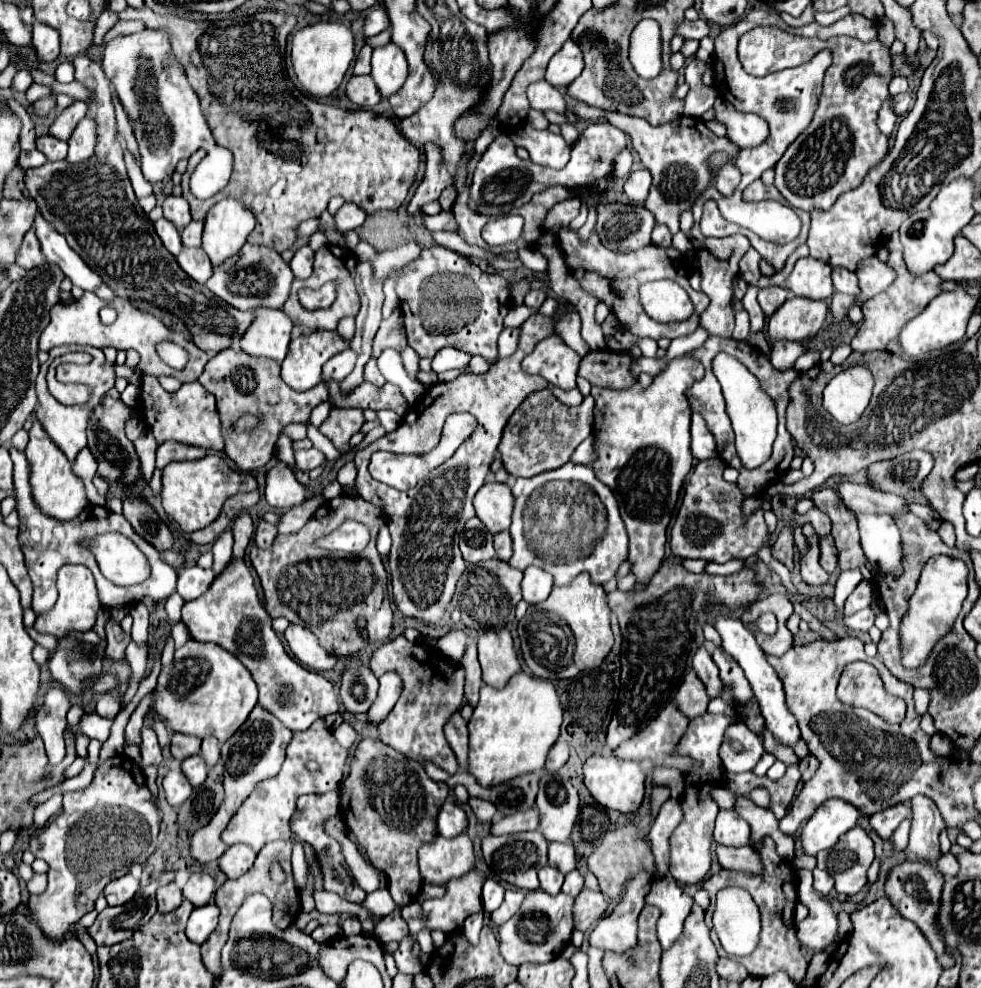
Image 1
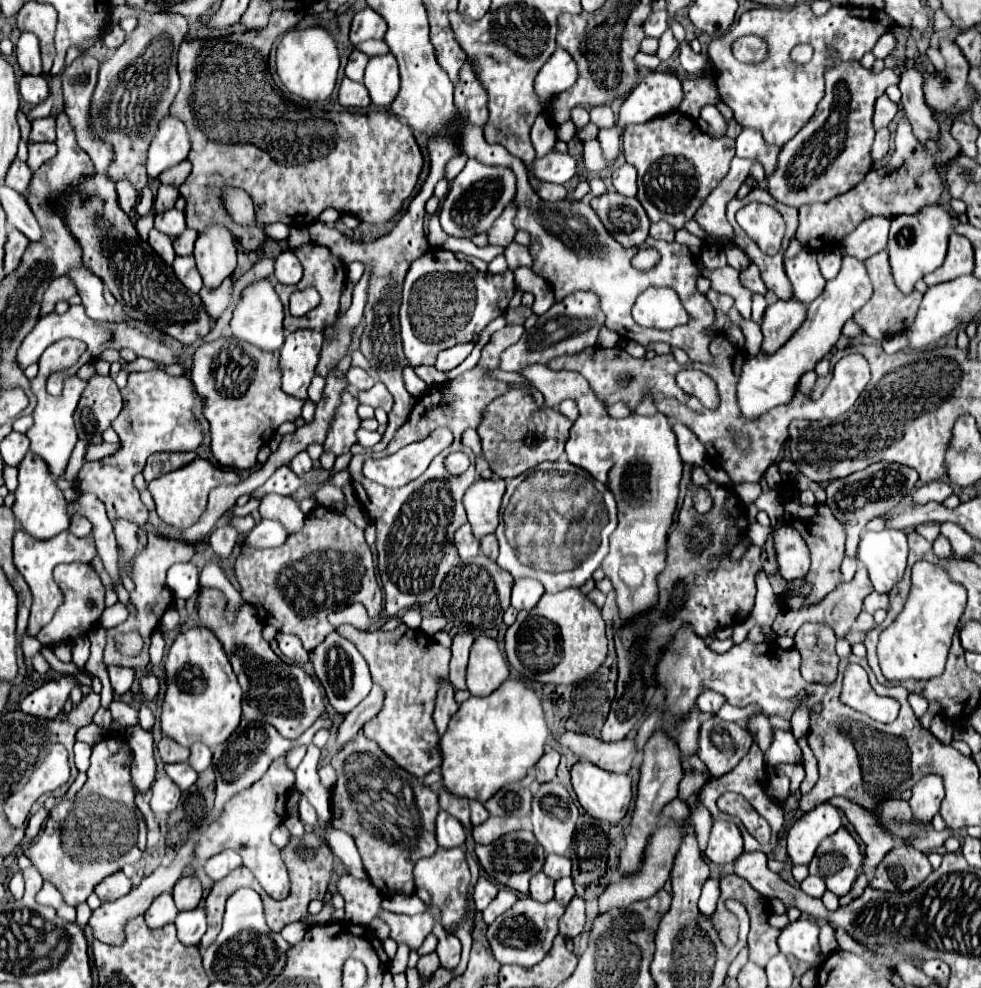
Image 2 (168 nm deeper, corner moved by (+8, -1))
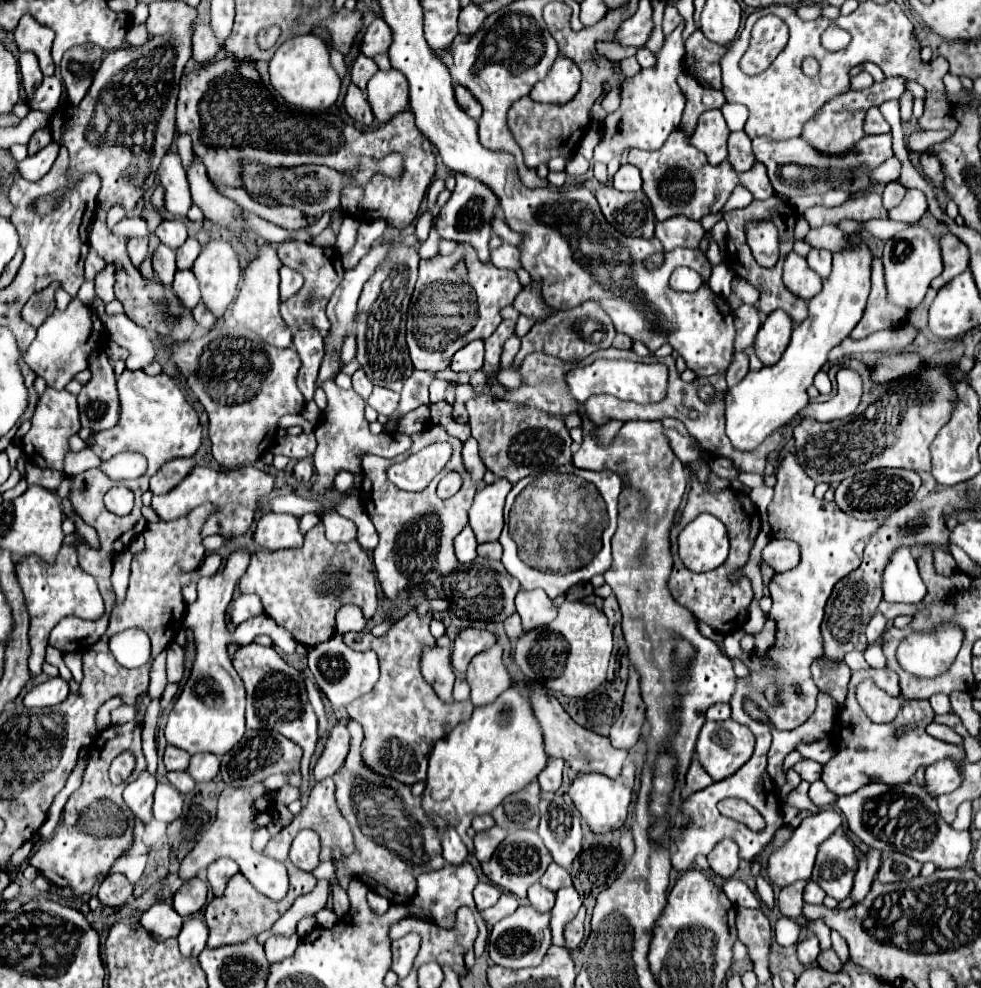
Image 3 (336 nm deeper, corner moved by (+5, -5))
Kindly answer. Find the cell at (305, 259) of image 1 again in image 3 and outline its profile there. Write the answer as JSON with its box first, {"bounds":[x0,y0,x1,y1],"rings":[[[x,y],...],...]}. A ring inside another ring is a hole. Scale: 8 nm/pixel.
{"bounds":[281,266,303,300],"rings":[[[289,266],[281,268],[281,300],[291,298],[303,286],[303,276]]]}

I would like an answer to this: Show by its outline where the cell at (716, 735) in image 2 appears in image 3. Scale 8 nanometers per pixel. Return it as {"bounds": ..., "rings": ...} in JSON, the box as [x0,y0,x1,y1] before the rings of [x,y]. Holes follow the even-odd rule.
{"bounds":[695,718,755,782],"rings":[[[729,718],[723,722],[705,722],[699,732],[695,750],[697,750],[697,758],[701,766],[709,772],[709,776],[715,782],[719,782],[733,776],[751,758],[753,746],[755,746],[755,736],[751,734],[751,730],[747,726],[737,724],[733,718]]]}

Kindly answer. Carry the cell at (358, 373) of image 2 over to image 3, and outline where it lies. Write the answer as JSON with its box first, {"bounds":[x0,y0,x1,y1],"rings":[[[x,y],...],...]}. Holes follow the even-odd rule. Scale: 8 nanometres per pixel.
{"bounds":[353,370,373,400],"rings":[[[357,370],[357,372],[353,374],[353,390],[355,390],[359,396],[363,396],[365,400],[371,396],[373,384],[369,382],[369,378],[365,376],[365,372],[363,372],[363,370]]]}

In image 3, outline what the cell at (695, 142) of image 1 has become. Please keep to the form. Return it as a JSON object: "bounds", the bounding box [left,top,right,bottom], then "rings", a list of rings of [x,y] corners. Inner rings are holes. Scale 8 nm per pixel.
{"bounds":[629,128,773,222],"rings":[[[675,128],[669,134],[667,142],[655,152],[631,148],[629,164],[641,170],[643,192],[647,194],[653,214],[659,222],[673,218],[673,216],[687,216],[689,220],[701,220],[707,214],[717,214],[721,212],[723,204],[727,202],[735,186],[745,186],[753,194],[753,198],[759,198],[759,200],[773,196],[773,186],[761,162],[757,162],[747,172],[737,172],[729,160],[723,160],[719,166],[711,166],[705,154],[697,150],[695,146],[691,146],[689,136],[685,136],[683,130],[679,128]]]}

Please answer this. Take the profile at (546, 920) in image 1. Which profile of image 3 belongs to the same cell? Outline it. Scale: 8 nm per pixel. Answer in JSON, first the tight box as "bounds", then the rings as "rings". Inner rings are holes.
{"bounds":[487,906,551,968],"rings":[[[519,906],[511,916],[499,920],[487,940],[489,958],[505,968],[529,968],[539,966],[551,946],[551,914],[537,912],[533,906]]]}

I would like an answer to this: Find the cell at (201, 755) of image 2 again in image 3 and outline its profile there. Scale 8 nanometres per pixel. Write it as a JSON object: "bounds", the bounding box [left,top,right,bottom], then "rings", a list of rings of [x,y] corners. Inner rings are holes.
{"bounds":[187,754,219,782],"rings":[[[195,754],[191,756],[187,772],[195,778],[195,782],[209,782],[219,772],[219,758],[215,754]]]}

